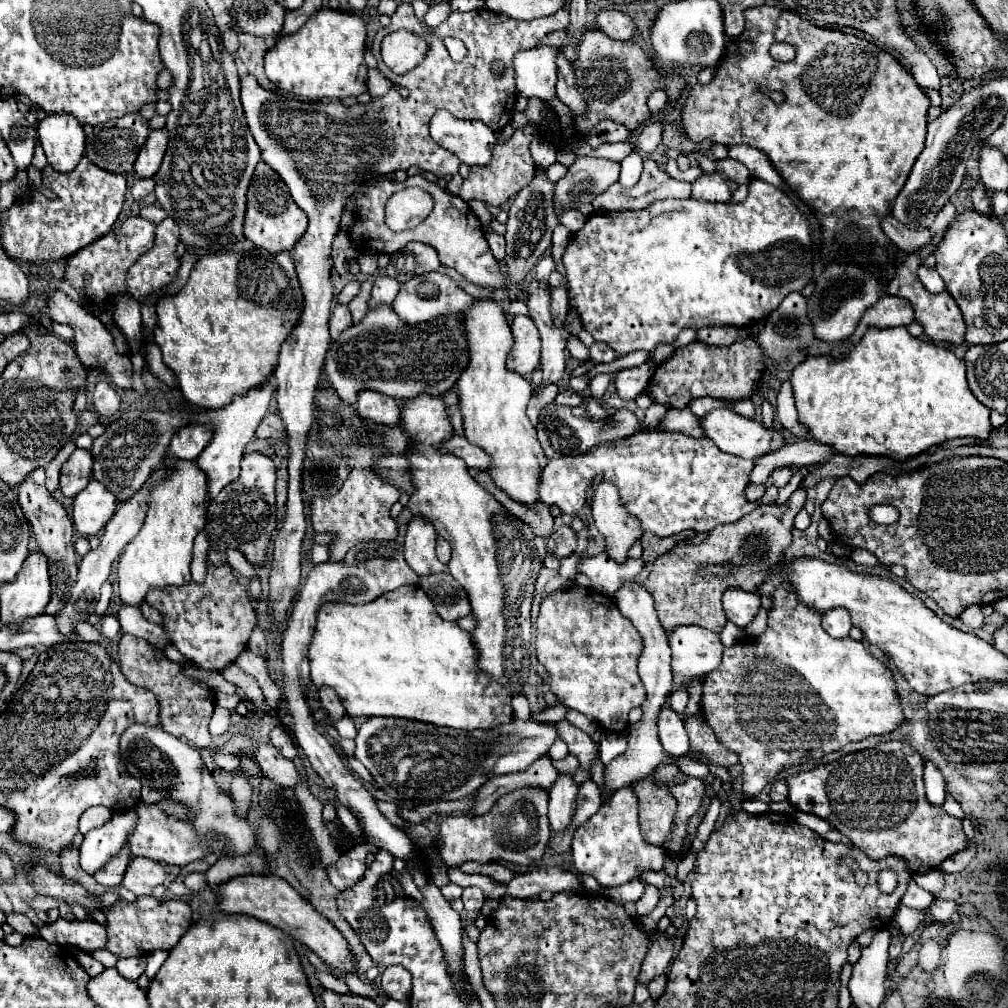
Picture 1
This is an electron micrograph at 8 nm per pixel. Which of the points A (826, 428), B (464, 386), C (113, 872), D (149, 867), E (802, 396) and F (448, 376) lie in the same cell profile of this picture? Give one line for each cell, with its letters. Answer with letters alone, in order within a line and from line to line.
A E
B
C
D
F

